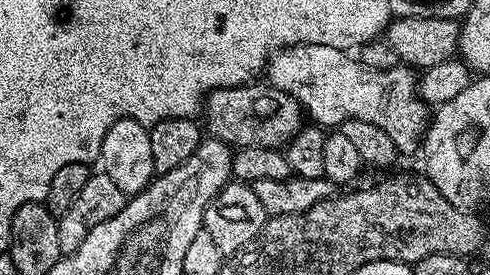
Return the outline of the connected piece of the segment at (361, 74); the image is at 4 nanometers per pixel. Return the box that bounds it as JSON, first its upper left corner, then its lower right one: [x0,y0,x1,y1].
[267,44,431,153]

